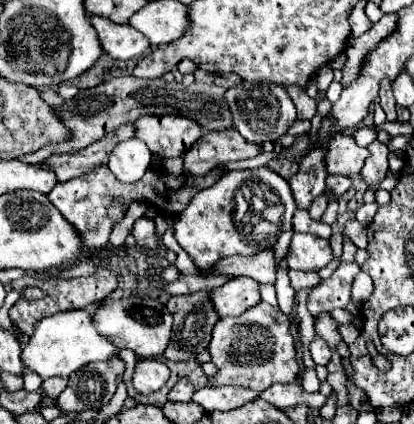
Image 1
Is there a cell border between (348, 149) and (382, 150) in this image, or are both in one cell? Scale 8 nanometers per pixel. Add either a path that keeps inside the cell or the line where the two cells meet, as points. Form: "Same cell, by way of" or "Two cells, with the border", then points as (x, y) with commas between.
Two cells, with the border (359, 174), (362, 171), (362, 168), (364, 167), (365, 161), (368, 159), (368, 156), (370, 156), (370, 151), (367, 149), (367, 147)

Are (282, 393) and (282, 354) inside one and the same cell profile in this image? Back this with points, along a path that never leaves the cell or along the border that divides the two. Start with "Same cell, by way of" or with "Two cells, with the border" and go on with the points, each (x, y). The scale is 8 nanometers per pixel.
Two cells, with the border (261, 393), (270, 386), (277, 383), (287, 384), (293, 382), (298, 377), (299, 366), (295, 351), (295, 341)

